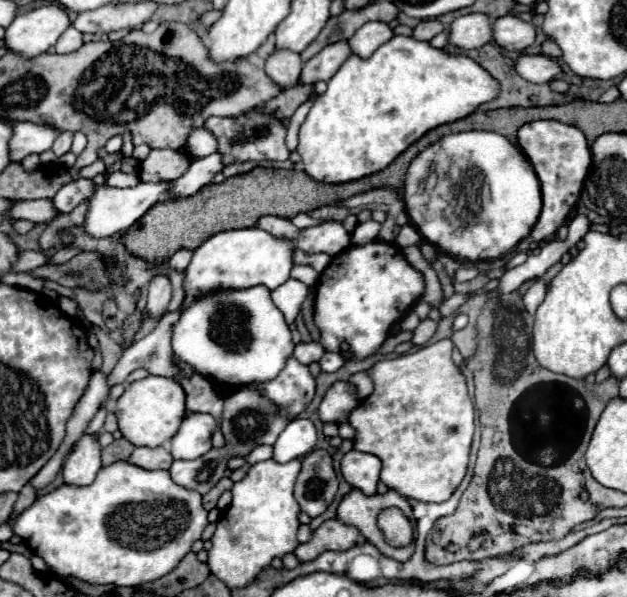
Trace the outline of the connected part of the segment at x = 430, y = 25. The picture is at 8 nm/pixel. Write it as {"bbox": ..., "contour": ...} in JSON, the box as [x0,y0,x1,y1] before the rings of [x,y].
{"bbox":[413,19,443,41],"contour":[[[425,19],[413,29],[413,37],[421,39],[421,41],[431,41],[441,31],[443,31],[443,23],[439,19]]]}

